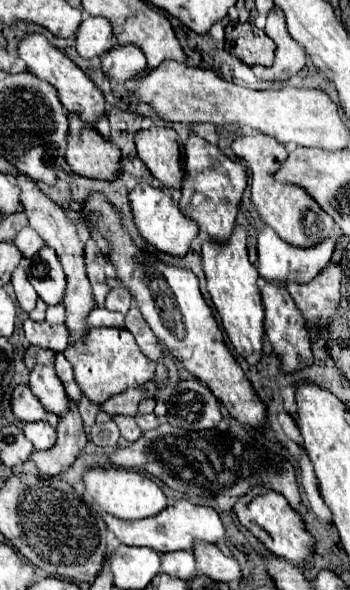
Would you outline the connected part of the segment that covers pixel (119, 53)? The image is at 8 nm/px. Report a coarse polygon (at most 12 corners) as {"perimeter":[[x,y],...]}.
{"perimeter":[[116,46],[102,56],[108,78],[126,82],[146,70],[138,46]]}

